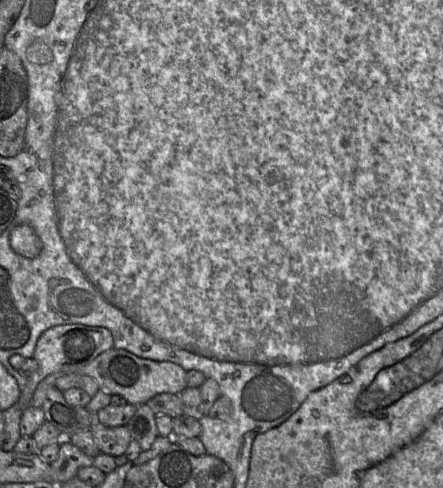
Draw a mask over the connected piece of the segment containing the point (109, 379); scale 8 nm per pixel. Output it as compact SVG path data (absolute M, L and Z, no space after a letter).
M112 348L100 354L84 368L84 374L95 379L101 390L122 396L137 407L161 393L179 395L187 387L187 371L178 364L140 358L124 349Z

